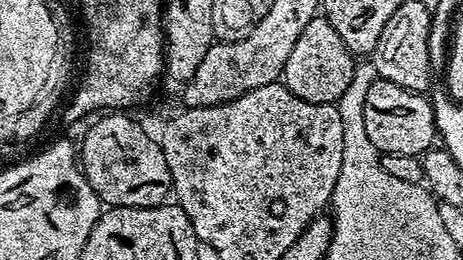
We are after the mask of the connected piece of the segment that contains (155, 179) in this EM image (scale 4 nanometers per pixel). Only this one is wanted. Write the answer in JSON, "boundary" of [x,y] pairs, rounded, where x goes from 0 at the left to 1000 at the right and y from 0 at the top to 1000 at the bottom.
{"boundary":[[[268,427],[235,431],[199,473],[181,546],[171,546],[168,631],[218,777],[233,796],[341,796],[356,785],[371,742],[371,677],[343,538],[330,515],[326,527],[285,442]]]}

